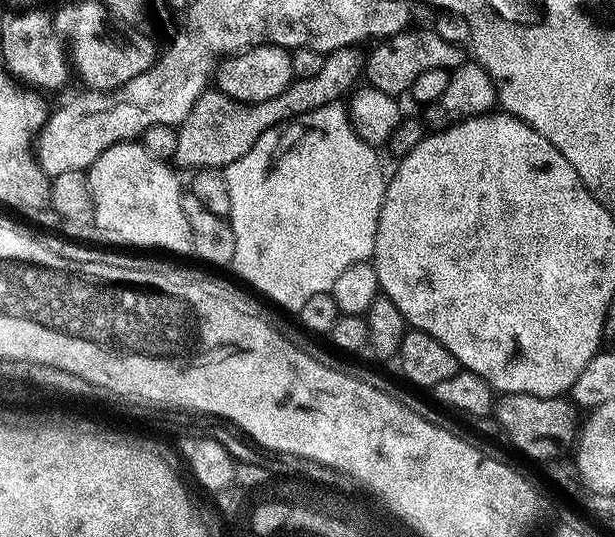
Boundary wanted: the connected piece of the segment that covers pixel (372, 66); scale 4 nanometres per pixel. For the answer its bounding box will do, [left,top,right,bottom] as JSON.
[364,28,467,96]

